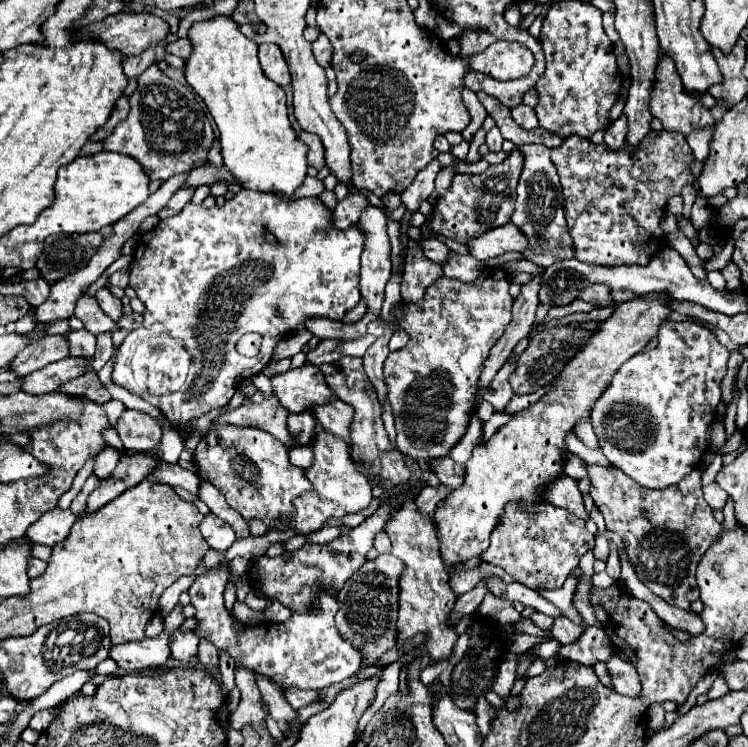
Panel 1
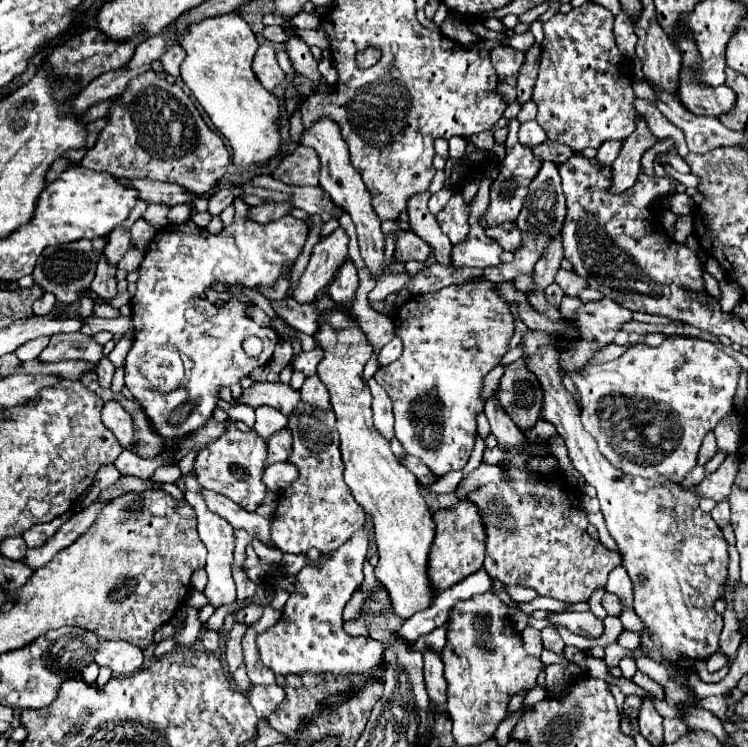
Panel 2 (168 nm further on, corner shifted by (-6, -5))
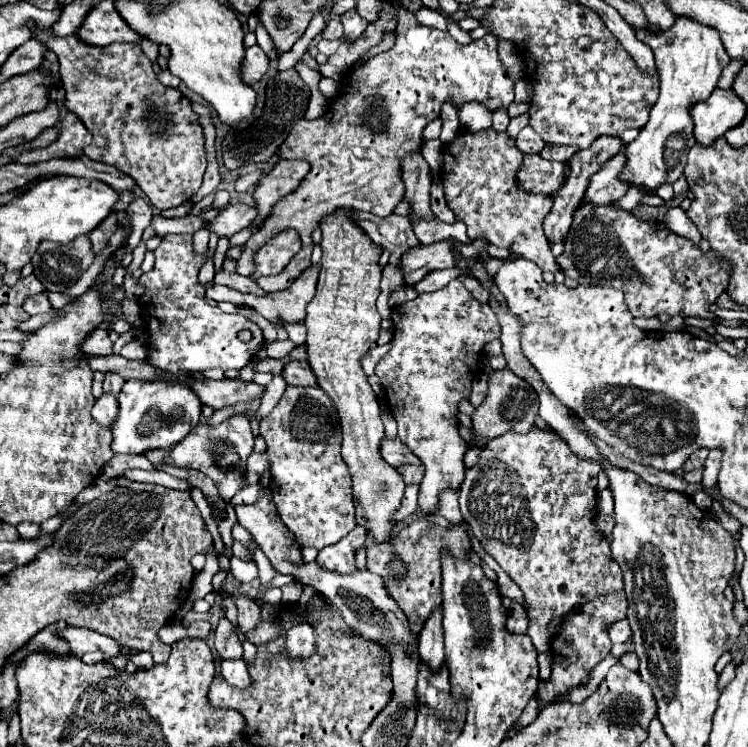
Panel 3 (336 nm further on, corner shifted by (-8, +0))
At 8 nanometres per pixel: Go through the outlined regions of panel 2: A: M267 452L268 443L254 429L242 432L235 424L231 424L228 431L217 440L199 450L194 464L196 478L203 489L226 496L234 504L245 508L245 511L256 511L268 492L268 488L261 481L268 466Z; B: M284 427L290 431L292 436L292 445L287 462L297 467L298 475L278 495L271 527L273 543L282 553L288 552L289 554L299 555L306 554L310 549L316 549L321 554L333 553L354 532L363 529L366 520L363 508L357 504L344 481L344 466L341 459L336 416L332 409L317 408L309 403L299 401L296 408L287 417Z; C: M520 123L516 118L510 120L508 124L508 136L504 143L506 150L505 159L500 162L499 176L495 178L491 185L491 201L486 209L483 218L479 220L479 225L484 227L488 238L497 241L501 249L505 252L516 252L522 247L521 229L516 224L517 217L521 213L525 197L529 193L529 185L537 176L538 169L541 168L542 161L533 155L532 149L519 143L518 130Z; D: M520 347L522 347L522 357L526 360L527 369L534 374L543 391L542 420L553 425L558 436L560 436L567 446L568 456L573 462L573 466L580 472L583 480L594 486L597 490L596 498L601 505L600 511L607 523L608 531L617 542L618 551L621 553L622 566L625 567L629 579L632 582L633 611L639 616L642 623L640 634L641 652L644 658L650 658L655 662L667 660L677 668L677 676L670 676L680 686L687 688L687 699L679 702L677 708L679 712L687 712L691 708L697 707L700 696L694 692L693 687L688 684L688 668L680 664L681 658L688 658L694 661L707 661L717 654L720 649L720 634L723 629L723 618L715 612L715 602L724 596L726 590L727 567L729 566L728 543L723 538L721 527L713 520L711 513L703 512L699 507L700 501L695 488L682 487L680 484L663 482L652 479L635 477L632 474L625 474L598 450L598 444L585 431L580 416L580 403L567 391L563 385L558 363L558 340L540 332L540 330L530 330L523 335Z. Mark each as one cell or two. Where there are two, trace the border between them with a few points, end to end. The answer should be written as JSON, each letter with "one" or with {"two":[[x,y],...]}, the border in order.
{"A":"one","B":"one","C":{"two":[[483,217],[489,224],[515,221]]},"D":"one"}

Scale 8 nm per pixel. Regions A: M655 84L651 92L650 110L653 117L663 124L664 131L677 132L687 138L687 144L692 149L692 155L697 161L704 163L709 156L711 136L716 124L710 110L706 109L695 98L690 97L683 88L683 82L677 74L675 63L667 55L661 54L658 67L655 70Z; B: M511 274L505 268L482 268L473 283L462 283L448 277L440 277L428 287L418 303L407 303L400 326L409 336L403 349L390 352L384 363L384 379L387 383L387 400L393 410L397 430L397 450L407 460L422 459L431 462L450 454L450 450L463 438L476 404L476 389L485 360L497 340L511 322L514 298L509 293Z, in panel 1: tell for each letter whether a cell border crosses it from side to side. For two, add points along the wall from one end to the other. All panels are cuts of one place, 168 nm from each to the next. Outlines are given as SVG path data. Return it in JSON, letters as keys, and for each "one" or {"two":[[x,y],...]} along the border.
{"A":{"two":[[713,127],[701,127],[685,135]]},"B":"one"}

